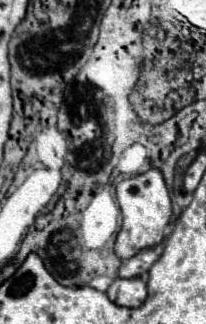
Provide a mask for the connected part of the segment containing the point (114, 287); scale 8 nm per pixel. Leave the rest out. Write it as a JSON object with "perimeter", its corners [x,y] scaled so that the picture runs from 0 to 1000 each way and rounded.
{"perimeter":[[[680,855],[641,861],[553,861],[524,886],[524,917],[592,948],[680,948],[709,923],[709,873]]]}

